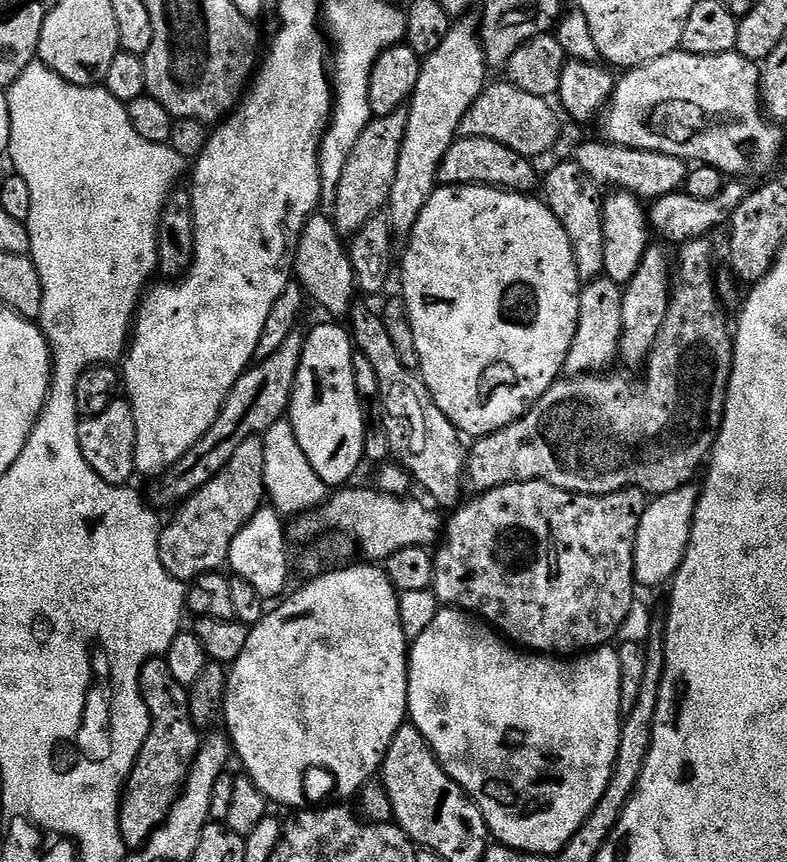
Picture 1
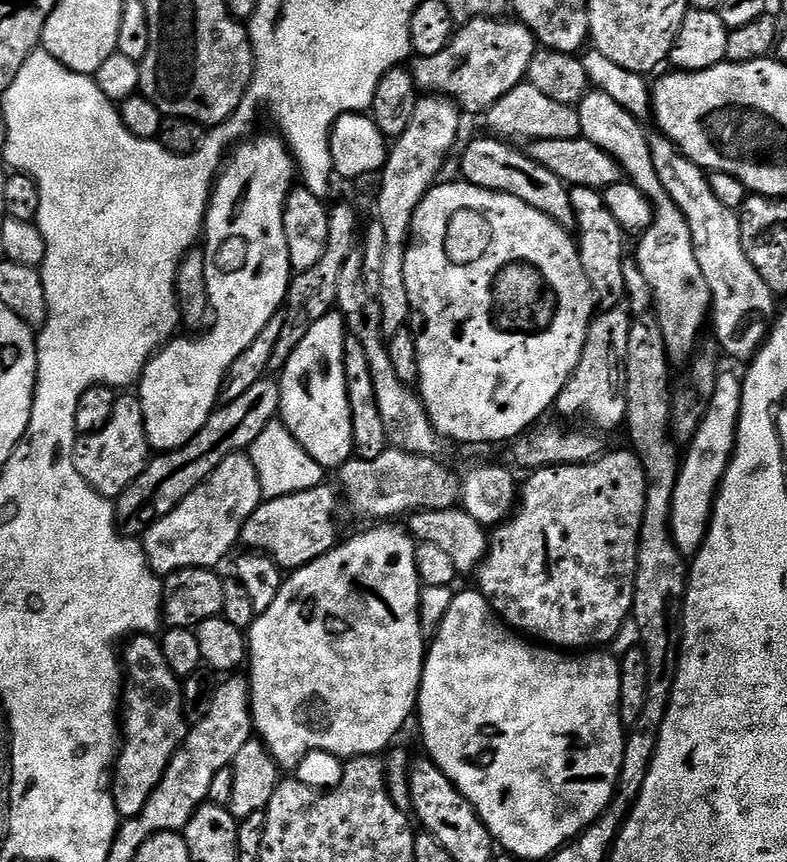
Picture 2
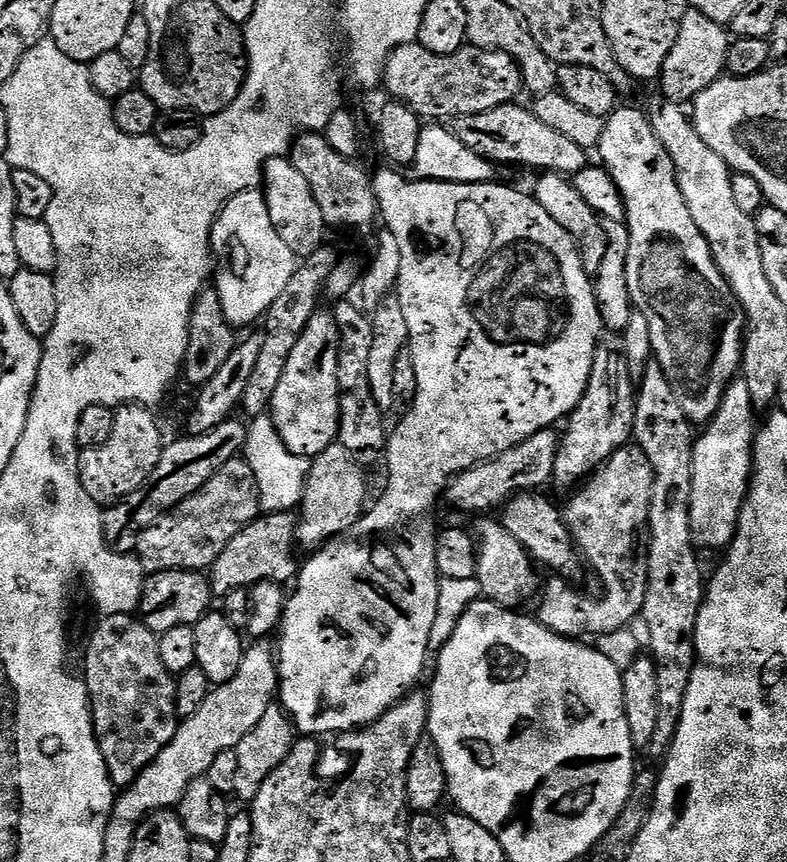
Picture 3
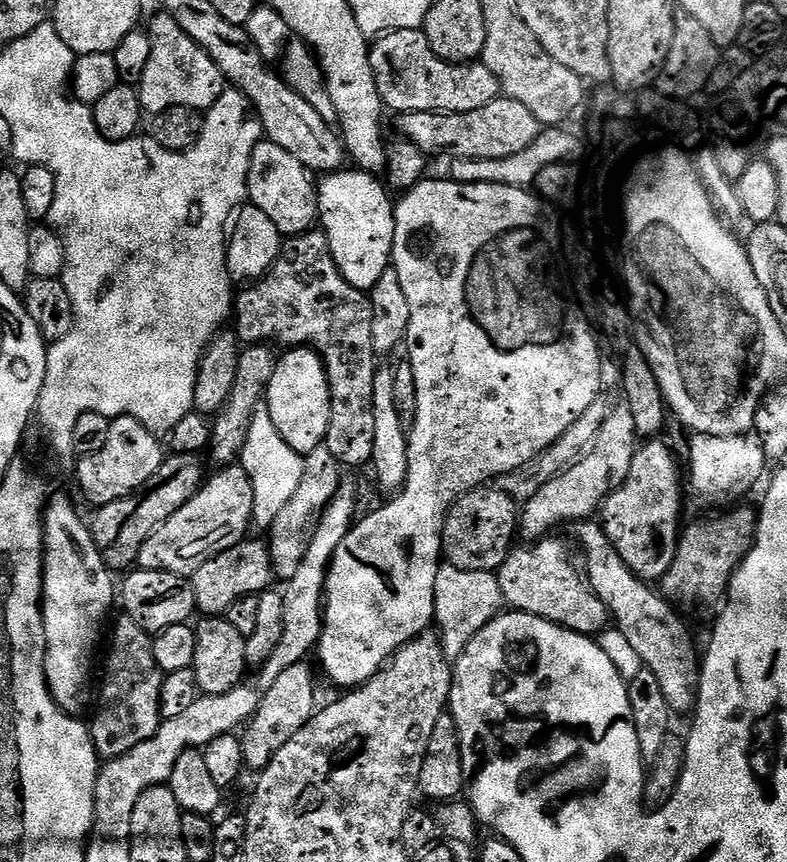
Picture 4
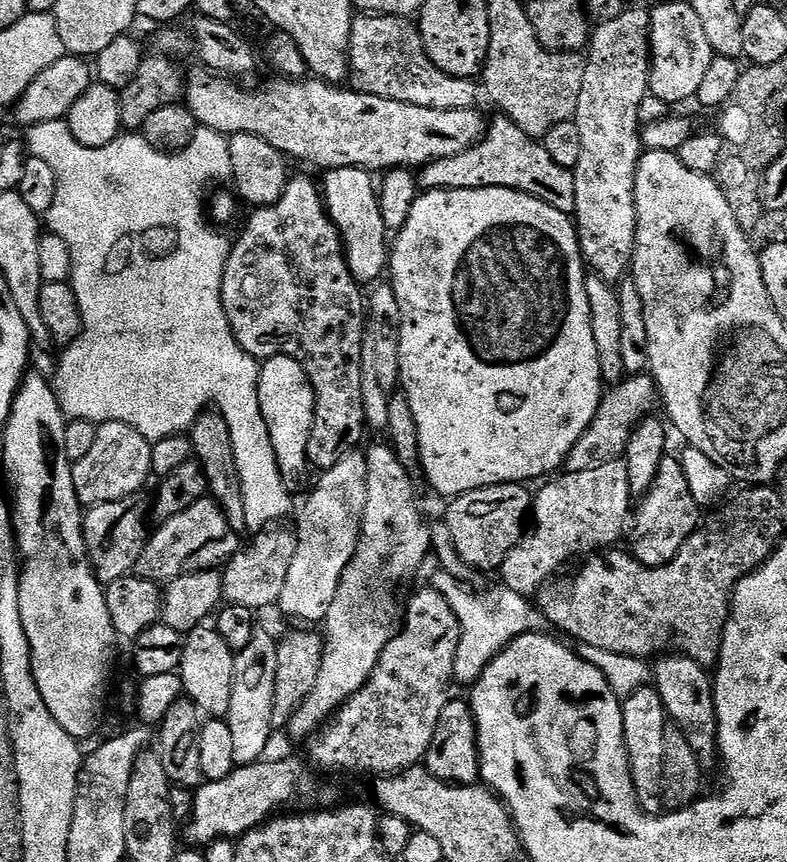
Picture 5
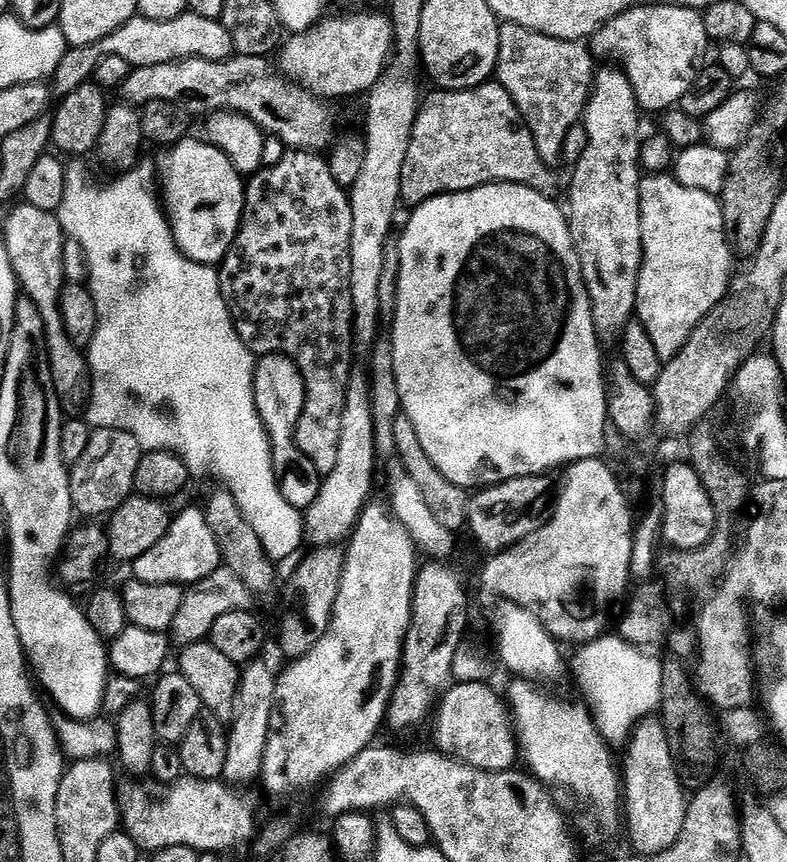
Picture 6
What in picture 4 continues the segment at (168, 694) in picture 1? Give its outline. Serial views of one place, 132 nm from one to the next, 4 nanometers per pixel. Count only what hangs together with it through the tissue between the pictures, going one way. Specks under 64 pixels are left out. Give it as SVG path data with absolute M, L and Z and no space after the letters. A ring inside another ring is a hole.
M121 615L119 619L112 628L112 641L104 660L104 681L100 684L96 717L90 720L96 755L105 761L118 758L141 742L154 738L162 723L160 694L166 673L154 662L153 637L129 616Z

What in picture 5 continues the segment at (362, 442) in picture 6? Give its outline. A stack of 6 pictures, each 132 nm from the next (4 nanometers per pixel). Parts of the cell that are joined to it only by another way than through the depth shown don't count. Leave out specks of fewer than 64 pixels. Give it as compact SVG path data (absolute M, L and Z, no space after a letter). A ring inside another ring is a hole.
M360 450L346 454L338 466L323 469L319 476L316 489L314 484L307 493L300 525L294 528L294 562L290 562L278 605L279 611L284 611L292 620L301 620L304 626L319 625L328 617L342 574L360 541L360 523L366 510L366 455Z

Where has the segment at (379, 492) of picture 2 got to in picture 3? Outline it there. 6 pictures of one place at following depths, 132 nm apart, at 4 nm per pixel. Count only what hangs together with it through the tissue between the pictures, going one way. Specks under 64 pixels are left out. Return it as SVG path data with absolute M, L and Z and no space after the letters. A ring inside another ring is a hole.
M552 428L542 430L526 438L518 446L498 454L492 460L476 464L470 470L453 476L446 489L446 500L460 512L492 514L503 509L504 503L519 492L535 492L543 489L545 487L543 484L547 485L552 479L554 462L560 449L561 437L557 433L555 436L554 433ZM338 442L311 457L296 522L296 543L303 551L305 548L305 553L319 552L328 541L349 532L359 522L369 503L368 476L364 472L365 465L354 462Z

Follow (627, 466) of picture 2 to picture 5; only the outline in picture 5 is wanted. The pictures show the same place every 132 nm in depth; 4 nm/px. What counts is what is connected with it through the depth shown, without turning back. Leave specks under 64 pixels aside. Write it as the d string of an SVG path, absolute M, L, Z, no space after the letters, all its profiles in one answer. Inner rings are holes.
M669 454L658 468L658 478L654 478L652 489L635 505L630 520L630 551L638 562L646 566L666 566L666 562L675 558L678 550L682 550L686 538L690 538L692 531L700 527L701 523L702 509L694 502L694 494L690 494L690 482L686 482L686 474L679 459Z

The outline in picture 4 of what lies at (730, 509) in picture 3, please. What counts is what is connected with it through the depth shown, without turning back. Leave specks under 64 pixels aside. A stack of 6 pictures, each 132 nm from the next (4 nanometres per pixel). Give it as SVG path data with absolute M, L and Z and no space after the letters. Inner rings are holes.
M739 438L729 441L696 442L692 448L692 461L688 464L688 472L692 475L692 492L704 504L717 504L720 510L735 505L743 496L752 492L752 487L764 476L766 465L760 445L752 438Z

